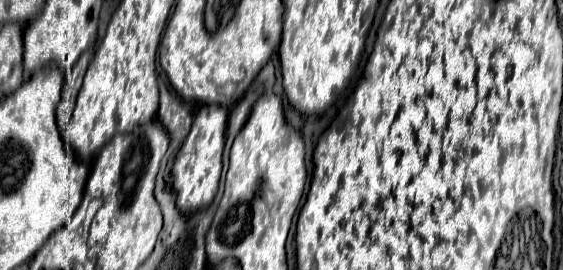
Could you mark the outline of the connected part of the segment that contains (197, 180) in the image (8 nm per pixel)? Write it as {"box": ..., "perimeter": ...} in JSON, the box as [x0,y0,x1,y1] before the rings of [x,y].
{"box":[171,105,227,215],"perimeter":[[[219,105],[201,107],[193,119],[191,133],[181,145],[171,169],[171,185],[177,195],[177,207],[183,215],[207,209],[215,199],[215,193],[219,189],[221,169],[223,169],[221,153],[225,145],[225,127],[227,127],[227,109]]]}

